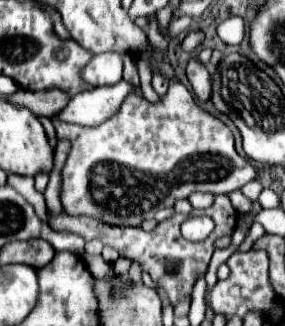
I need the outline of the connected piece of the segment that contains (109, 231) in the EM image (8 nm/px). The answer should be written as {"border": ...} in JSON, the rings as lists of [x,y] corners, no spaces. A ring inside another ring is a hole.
{"border":[[[217,195],[213,207],[205,209],[205,211],[197,211],[197,215],[207,215],[207,217],[211,217],[215,221],[215,231],[205,241],[199,241],[199,243],[191,243],[191,241],[183,239],[179,227],[183,223],[185,215],[179,215],[179,213],[173,215],[171,219],[159,223],[159,227],[153,233],[147,233],[141,227],[109,227],[109,225],[103,225],[103,223],[99,223],[99,221],[95,221],[91,217],[71,217],[67,213],[61,213],[57,217],[49,217],[49,225],[55,231],[77,233],[85,241],[101,239],[103,245],[113,247],[121,257],[125,257],[125,259],[129,259],[133,263],[139,263],[141,269],[145,273],[149,273],[151,279],[167,293],[169,303],[177,305],[179,299],[185,299],[185,297],[191,299],[191,291],[193,291],[193,285],[195,285],[197,277],[207,273],[211,255],[215,251],[215,241],[219,237],[229,237],[237,227],[237,211],[233,209],[227,195]]]}

